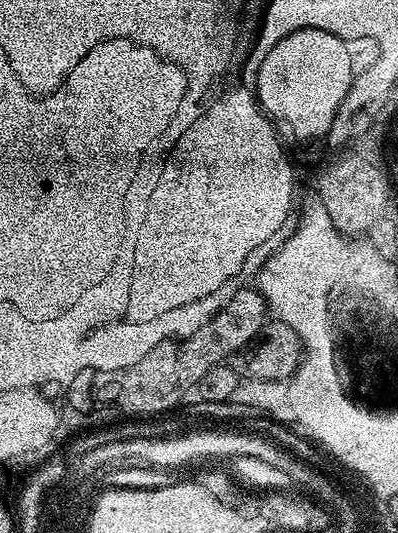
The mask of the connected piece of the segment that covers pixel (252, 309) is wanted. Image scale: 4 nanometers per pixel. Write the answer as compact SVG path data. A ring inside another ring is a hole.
M238 290L236 303L232 303L232 307L224 311L224 315L212 319L212 323L208 323L204 331L196 331L188 339L182 340L184 347L180 344L174 346L174 357L186 357L186 367L176 369L180 377L186 375L186 379L180 379L180 381L186 381L192 388L195 388L196 384L202 381L202 377L210 373L210 369L214 369L219 363L231 360L237 353L243 352L263 332L270 312L259 290L251 290Z

